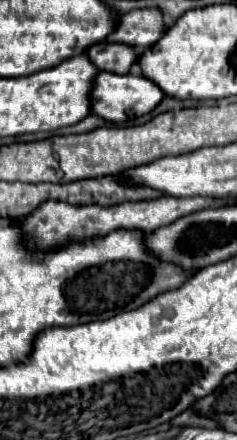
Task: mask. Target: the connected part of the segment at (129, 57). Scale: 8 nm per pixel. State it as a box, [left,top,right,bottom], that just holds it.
[87,43,137,75]

